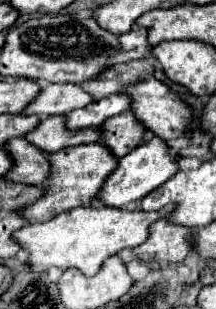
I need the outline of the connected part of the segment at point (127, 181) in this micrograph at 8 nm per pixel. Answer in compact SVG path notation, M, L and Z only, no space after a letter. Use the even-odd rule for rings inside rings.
M153 137L149 143L135 147L127 157L121 157L117 163L117 169L105 179L101 191L97 193L97 199L105 207L115 209L134 210L139 208L141 199L151 193L153 189L161 187L167 179L171 179L177 173L177 155L171 153L165 141L159 141L159 137Z

